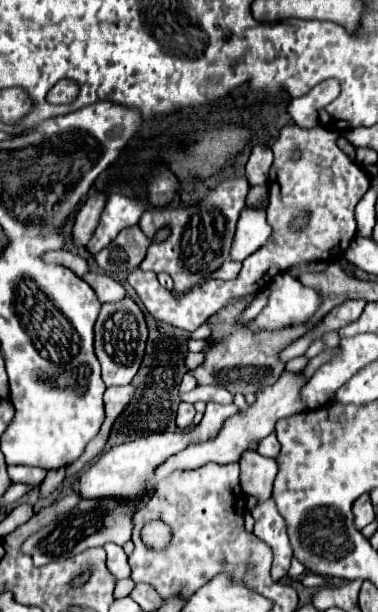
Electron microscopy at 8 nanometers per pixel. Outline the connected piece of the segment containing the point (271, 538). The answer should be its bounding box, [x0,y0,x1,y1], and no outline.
[252,497,292,581]

